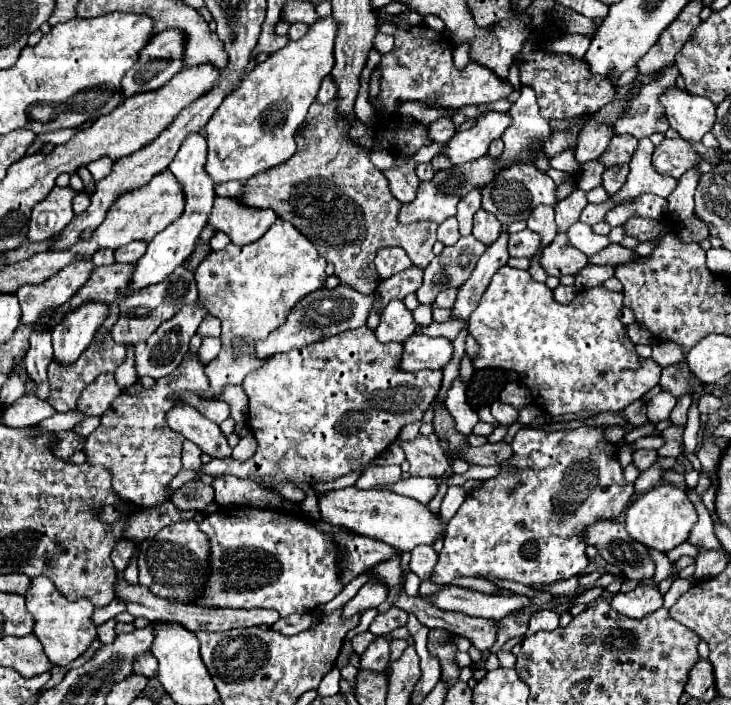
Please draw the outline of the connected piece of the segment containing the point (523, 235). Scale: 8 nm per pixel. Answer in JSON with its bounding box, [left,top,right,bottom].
[508,230,540,258]

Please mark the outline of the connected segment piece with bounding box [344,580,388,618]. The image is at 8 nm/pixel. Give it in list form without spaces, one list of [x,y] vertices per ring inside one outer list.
[[[374,580],[366,582],[358,594],[344,606],[344,616],[352,618],[354,614],[362,614],[368,608],[376,608],[380,606],[384,600],[388,598],[388,588],[382,584],[374,584]]]

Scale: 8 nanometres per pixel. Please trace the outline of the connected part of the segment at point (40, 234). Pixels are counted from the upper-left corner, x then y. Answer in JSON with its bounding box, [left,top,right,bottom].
[30,188,78,242]

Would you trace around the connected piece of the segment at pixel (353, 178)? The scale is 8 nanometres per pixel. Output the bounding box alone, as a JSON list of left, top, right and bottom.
[238,100,438,294]

